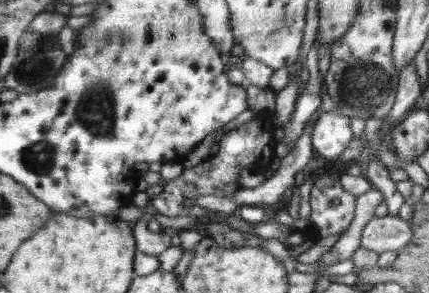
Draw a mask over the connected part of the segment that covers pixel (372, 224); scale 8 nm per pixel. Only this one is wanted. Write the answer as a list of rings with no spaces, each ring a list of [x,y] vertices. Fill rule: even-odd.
[[[398,215],[373,217],[363,226],[360,248],[376,252],[393,251],[399,254],[413,238],[411,221],[400,219]]]

